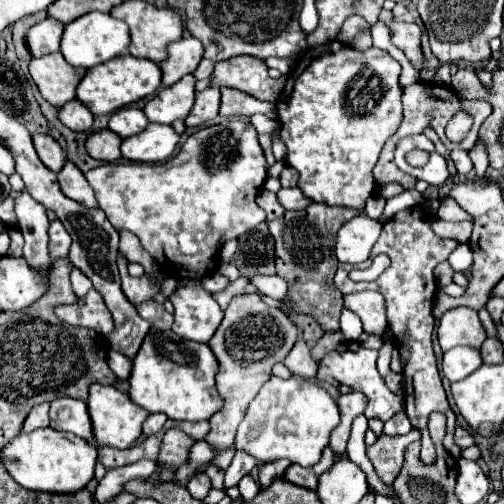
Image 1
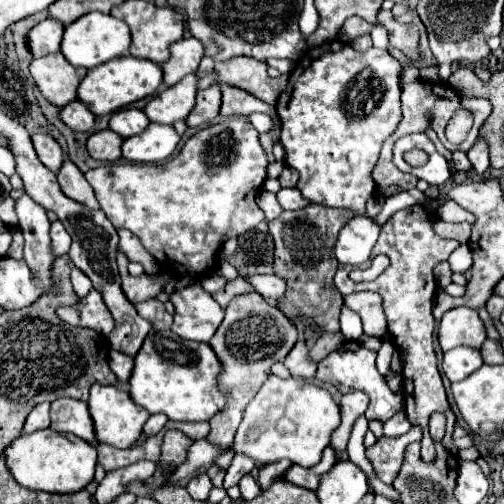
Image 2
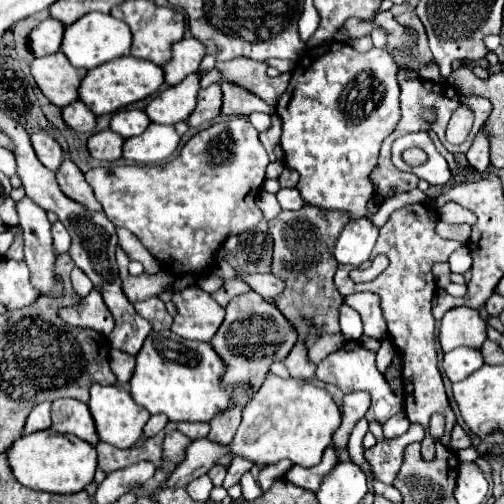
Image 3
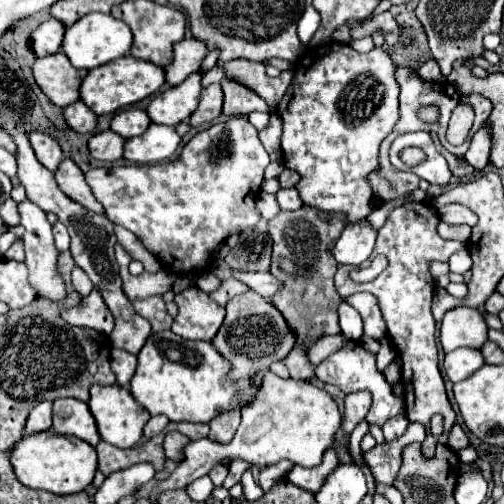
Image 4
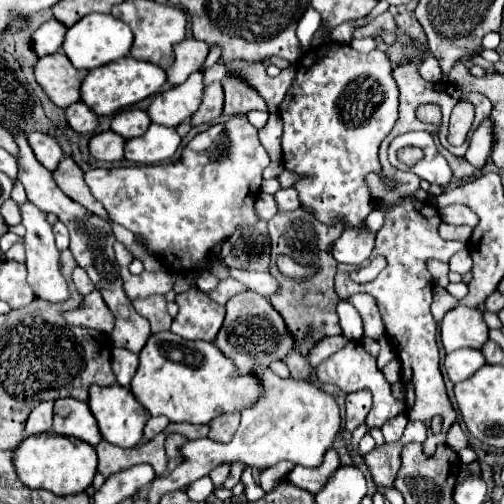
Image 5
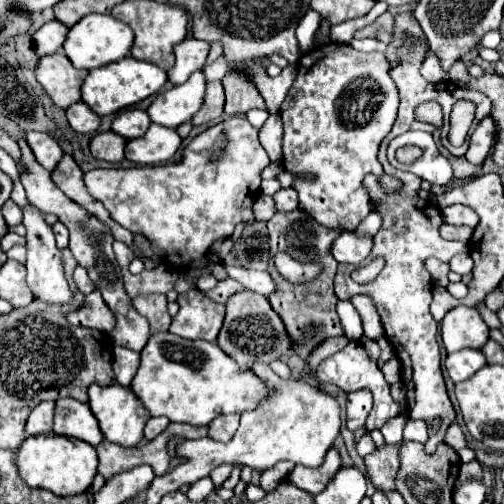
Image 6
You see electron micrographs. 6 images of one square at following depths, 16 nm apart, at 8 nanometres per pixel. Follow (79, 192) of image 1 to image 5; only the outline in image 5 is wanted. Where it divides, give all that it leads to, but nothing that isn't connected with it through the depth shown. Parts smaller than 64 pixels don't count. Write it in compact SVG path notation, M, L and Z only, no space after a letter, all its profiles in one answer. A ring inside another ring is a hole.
M66 156L62 162L60 162L60 168L56 168L54 172L54 180L56 184L60 186L60 190L70 196L74 202L82 204L86 210L94 212L94 214L100 214L100 216L106 216L104 212L104 206L90 194L90 188L86 186L84 182L84 172L76 166L76 162Z

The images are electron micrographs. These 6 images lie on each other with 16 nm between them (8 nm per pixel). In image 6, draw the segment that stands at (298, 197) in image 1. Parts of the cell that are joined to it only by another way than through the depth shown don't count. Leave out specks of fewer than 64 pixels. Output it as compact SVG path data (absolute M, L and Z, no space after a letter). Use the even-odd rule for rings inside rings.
M294 188L278 190L278 192L274 194L274 202L276 202L276 208L278 208L280 212L290 212L290 210L296 210L296 208L298 208L296 190L294 190Z

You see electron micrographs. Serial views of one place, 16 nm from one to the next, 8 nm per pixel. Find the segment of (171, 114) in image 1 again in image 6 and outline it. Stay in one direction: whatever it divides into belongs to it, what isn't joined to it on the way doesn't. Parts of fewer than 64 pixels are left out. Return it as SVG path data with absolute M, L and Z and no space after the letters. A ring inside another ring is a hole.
M198 70L184 84L156 94L154 102L146 112L152 122L176 128L198 112L204 90L206 90L204 72Z

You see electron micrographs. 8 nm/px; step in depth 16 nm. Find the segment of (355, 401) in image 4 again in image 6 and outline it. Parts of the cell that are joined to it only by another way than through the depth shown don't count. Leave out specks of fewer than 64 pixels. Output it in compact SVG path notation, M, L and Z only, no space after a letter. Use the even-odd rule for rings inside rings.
M358 390L348 394L346 400L346 428L356 430L366 422L366 416L372 408L372 394L370 390Z

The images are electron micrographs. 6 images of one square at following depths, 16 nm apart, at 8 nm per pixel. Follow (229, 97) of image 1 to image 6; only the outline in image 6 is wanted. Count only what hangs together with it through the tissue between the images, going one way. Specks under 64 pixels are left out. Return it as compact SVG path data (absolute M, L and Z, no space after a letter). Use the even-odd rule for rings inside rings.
M228 72L222 78L222 86L226 92L226 104L224 104L224 114L234 116L234 114L246 114L252 108L258 110L266 110L264 98L256 92L254 84L248 82L248 78L244 78L238 72Z

